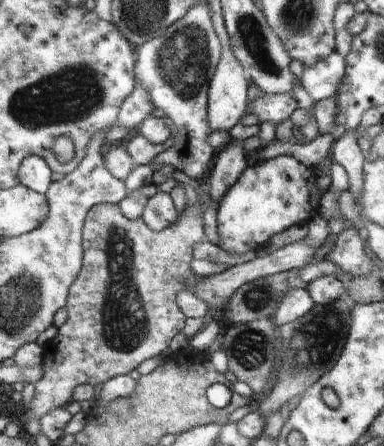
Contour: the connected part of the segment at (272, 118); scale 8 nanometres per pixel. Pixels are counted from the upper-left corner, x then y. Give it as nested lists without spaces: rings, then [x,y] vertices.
[[[257,89],[253,101],[249,102],[249,111],[257,117],[259,125],[273,123],[277,125],[285,121],[297,107],[297,101],[287,94],[268,94]]]

